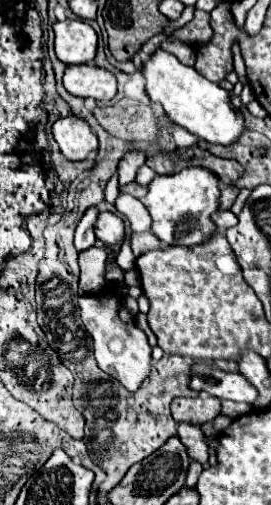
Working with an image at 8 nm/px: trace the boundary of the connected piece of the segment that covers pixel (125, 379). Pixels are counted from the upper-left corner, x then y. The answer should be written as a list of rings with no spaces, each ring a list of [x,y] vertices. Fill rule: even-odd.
[[[81,296],[79,310],[85,328],[93,338],[97,366],[115,380],[119,380],[125,390],[135,392],[149,376],[151,346],[147,342],[147,336],[137,328],[133,314],[123,306],[123,302],[103,302],[95,296]]]

